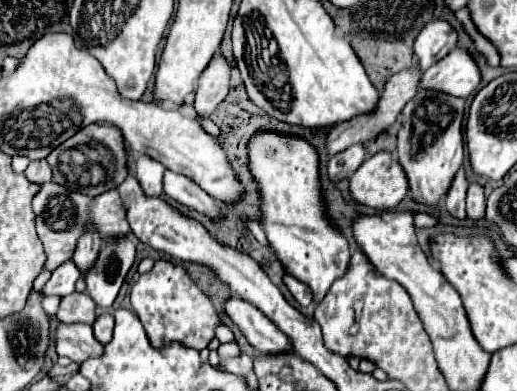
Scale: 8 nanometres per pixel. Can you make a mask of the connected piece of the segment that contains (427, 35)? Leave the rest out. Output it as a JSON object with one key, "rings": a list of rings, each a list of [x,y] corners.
{"rings":[[[430,21],[422,27],[414,41],[414,55],[418,67],[424,71],[456,47],[456,31],[446,21]]]}

